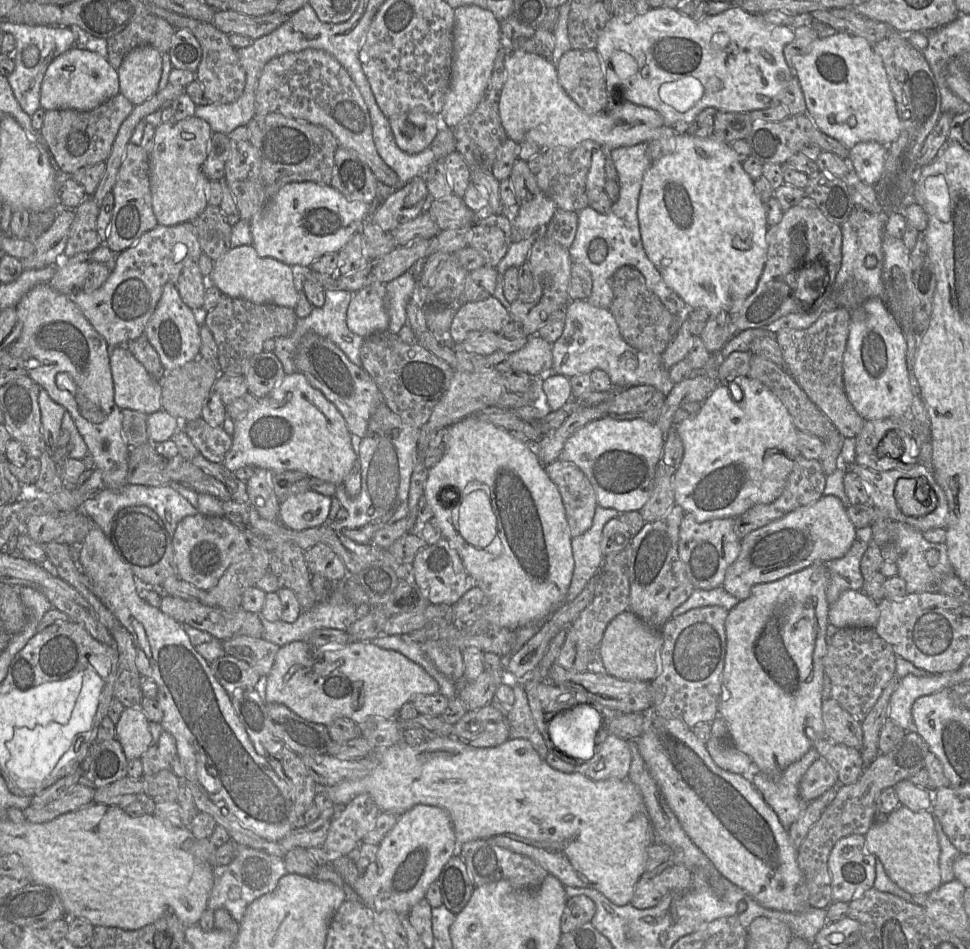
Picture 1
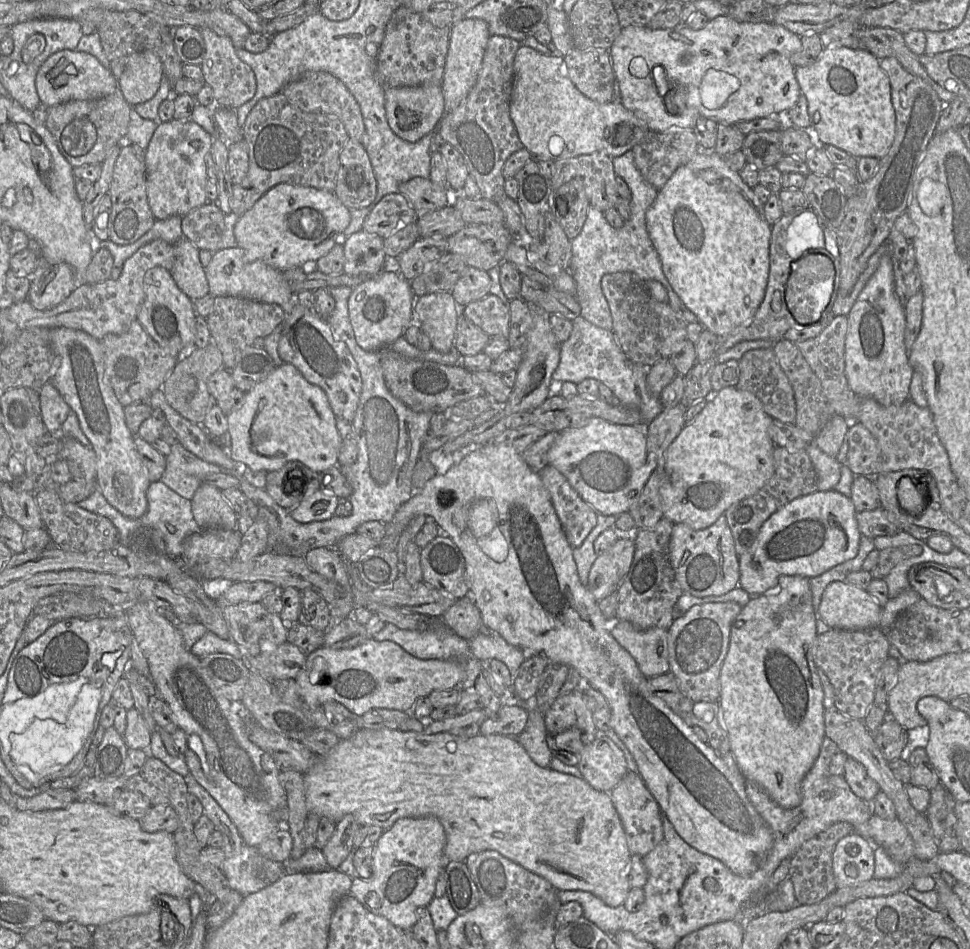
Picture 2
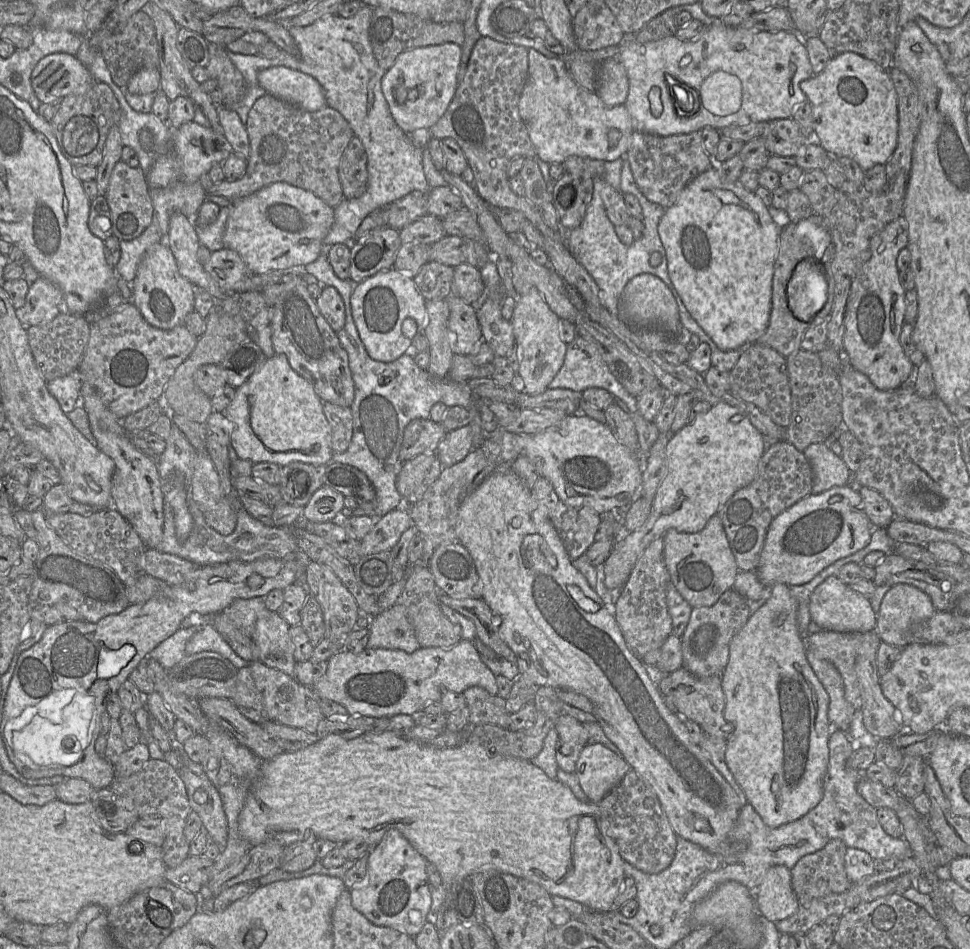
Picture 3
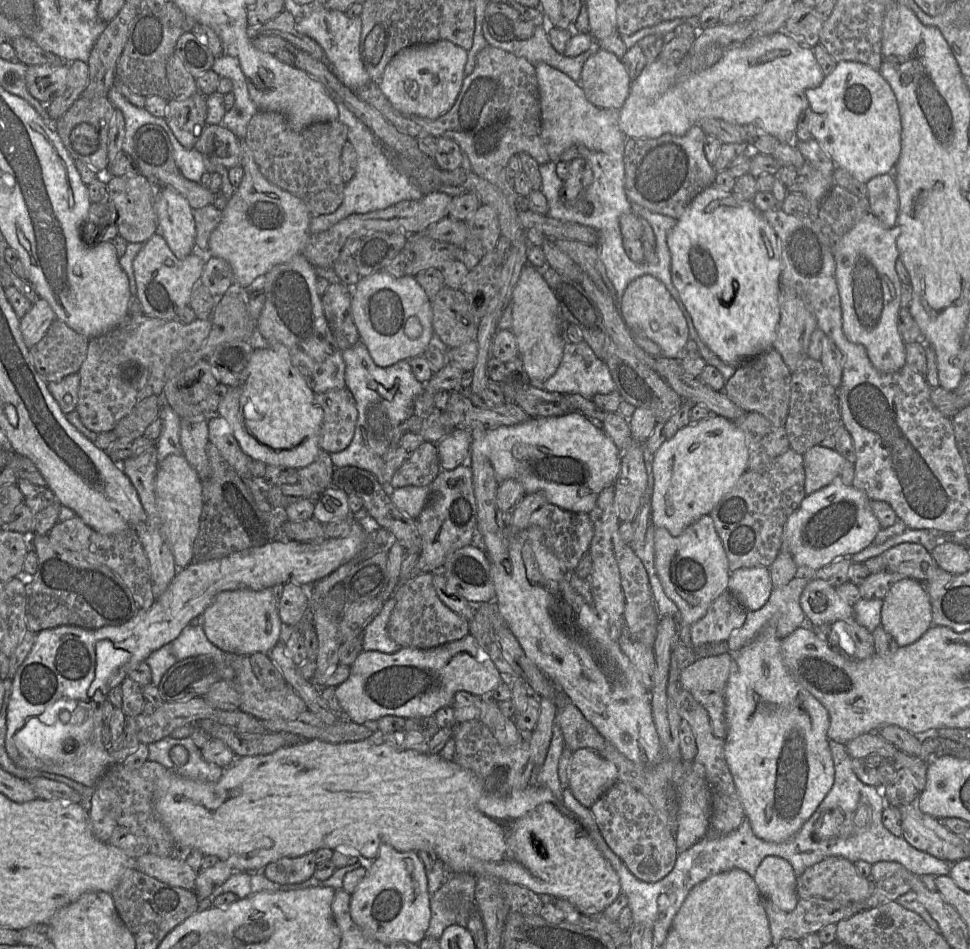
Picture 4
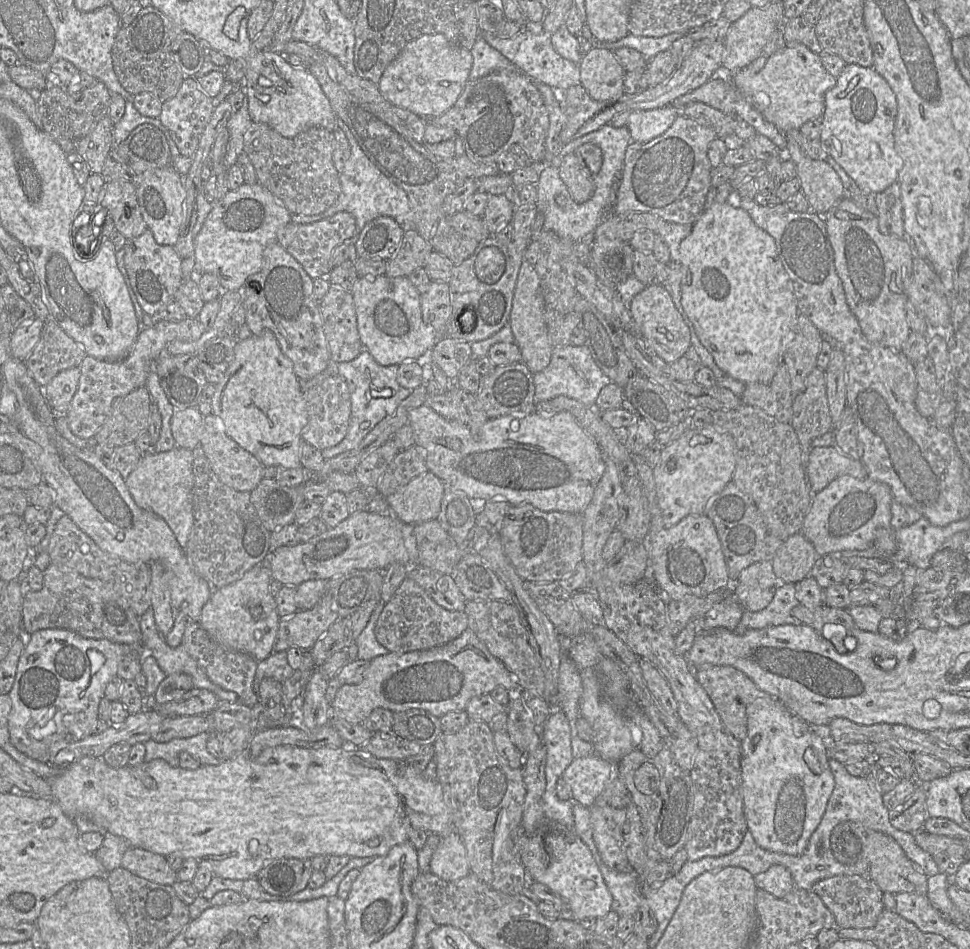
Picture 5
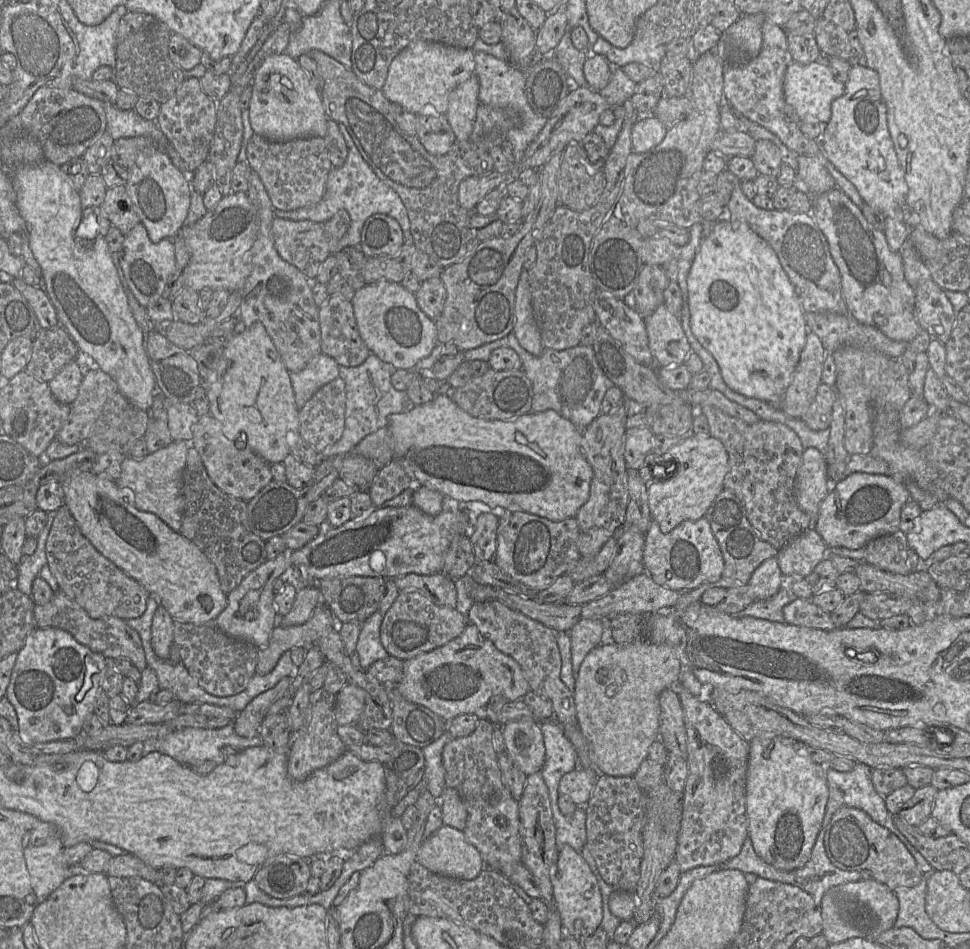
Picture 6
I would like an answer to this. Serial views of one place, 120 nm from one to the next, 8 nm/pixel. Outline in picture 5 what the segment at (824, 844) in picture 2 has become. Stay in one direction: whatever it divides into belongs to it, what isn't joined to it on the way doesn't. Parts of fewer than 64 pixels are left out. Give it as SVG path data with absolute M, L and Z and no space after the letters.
M836 875L816 882L812 891L819 896L835 919L835 926L843 928L872 928L884 910L883 891L872 880L859 875Z

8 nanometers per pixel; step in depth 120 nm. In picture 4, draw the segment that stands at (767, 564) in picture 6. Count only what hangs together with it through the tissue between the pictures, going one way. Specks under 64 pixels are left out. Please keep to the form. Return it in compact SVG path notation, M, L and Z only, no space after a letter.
M757 566L731 572L728 590L746 610L758 610L764 606L773 590L770 571Z

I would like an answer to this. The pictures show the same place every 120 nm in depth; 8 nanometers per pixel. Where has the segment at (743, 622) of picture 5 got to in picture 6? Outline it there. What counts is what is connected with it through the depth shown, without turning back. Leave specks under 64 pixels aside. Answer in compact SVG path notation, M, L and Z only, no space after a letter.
M787 582L772 597L766 600L756 600L745 609L734 614L735 617L754 617L769 621L784 623L783 607L797 598L787 585Z

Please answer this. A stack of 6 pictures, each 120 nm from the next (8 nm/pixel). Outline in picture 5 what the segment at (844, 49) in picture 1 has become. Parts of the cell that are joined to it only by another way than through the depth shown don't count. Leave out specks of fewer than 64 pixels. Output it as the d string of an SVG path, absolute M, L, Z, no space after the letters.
M846 64L836 85L825 94L819 143L866 193L883 192L898 181L903 161L895 149L895 93L872 67Z

